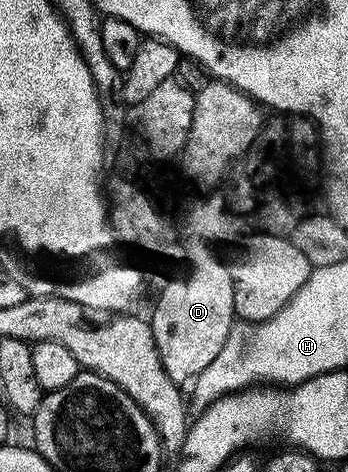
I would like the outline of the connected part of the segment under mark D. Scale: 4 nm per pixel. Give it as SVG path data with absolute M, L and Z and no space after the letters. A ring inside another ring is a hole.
M197 236L187 238L181 269L165 283L150 316L161 365L177 383L191 382L214 363L222 343L226 343L226 335L230 335L232 322L237 320L229 262L224 262L203 236Z

